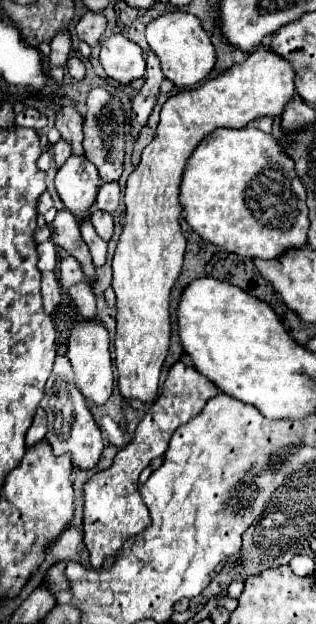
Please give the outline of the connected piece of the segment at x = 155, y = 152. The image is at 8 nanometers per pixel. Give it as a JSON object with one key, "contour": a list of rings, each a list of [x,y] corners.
{"contour":[[[260,44],[256,50],[242,64],[234,64],[220,76],[206,80],[202,86],[178,92],[176,96],[168,98],[160,112],[160,122],[156,128],[156,138],[144,148],[142,162],[138,168],[128,176],[126,190],[124,190],[124,204],[126,204],[126,222],[116,246],[116,254],[112,260],[112,288],[116,292],[116,368],[118,368],[118,390],[126,400],[140,400],[144,404],[154,404],[158,398],[158,382],[164,358],[168,354],[170,344],[170,290],[180,274],[186,240],[180,230],[180,200],[178,200],[178,186],[186,166],[188,156],[196,148],[196,144],[212,130],[224,128],[244,128],[248,122],[262,118],[262,116],[280,116],[288,106],[288,100],[296,94],[296,72],[288,60],[276,56],[270,46]]]}

